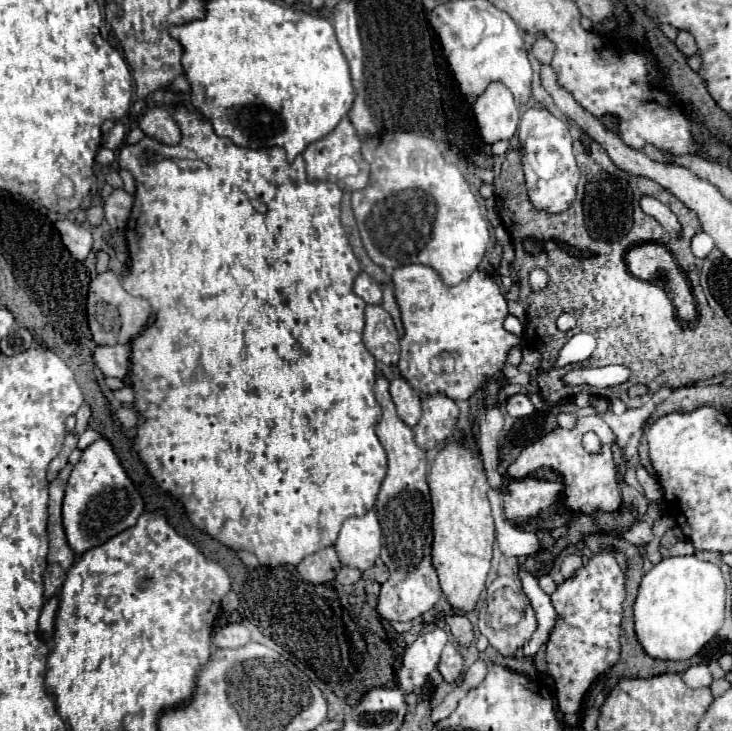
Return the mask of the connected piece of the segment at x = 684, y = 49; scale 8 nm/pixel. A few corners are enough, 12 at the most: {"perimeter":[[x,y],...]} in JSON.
{"perimeter":[[686,30],[678,34],[676,46],[686,56],[696,54],[696,42]]}

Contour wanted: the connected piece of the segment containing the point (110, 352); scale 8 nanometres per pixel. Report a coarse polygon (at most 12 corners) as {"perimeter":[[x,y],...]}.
{"perimeter":[[128,344],[98,346],[94,362],[106,378],[130,372]]}

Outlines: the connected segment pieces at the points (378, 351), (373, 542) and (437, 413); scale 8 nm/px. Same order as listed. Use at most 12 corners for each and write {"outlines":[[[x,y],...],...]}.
{"outlines":[[[366,306],[364,346],[390,366],[400,340],[382,306]],[[376,510],[342,524],[342,564],[366,570],[380,556]],[[442,394],[422,400],[414,426],[422,450],[444,442],[458,420],[458,406]]]}

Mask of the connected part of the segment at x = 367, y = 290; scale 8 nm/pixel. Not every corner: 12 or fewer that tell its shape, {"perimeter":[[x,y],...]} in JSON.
{"perimeter":[[362,272],[354,294],[366,304],[382,304],[380,284]]}

